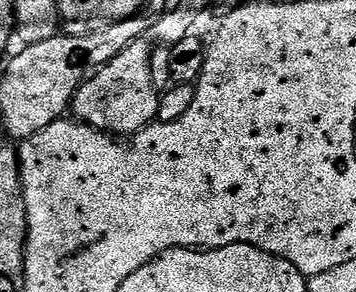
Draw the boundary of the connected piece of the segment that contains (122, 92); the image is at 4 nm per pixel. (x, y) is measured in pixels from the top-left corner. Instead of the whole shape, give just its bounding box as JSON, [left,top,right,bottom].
[84,38,160,138]

